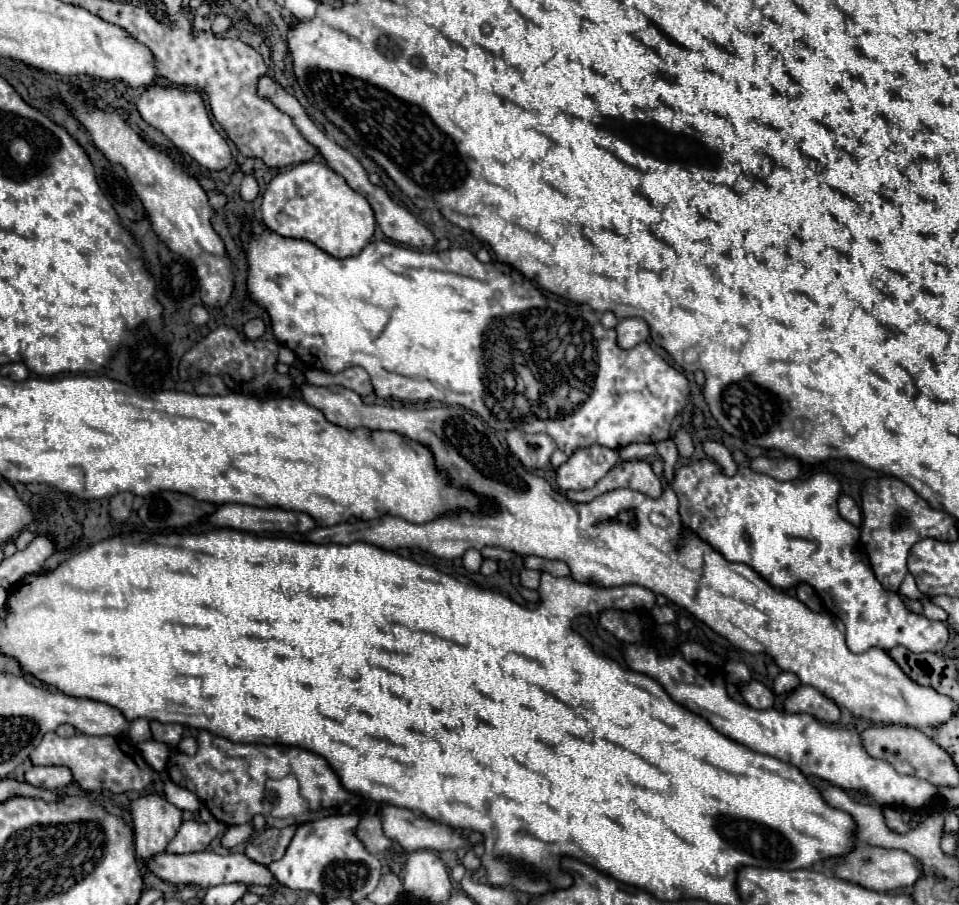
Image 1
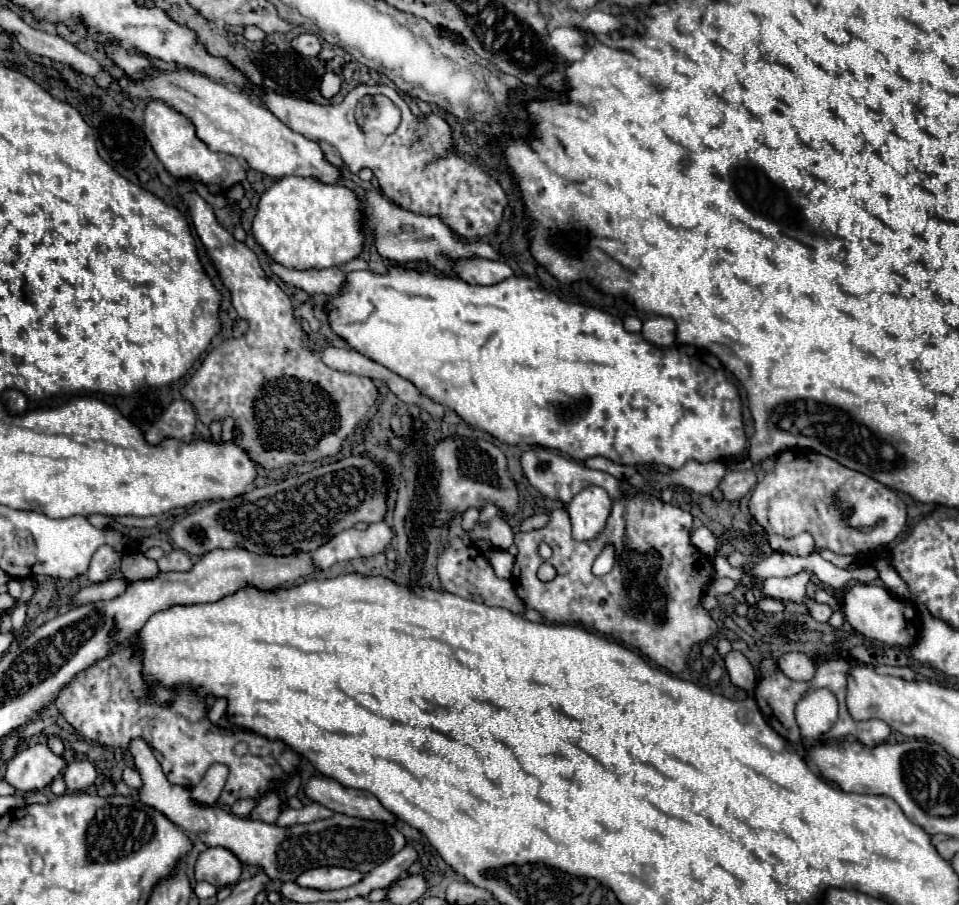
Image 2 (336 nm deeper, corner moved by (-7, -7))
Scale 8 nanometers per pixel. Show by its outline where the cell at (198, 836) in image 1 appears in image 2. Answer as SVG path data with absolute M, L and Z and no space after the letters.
M210 847L198 855L196 881L208 881L214 887L234 885L242 875L242 863L224 847Z

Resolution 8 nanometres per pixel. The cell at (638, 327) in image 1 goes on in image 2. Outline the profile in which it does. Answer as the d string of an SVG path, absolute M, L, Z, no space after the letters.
M650 317L644 321L642 335L654 345L670 347L676 343L676 323L670 317Z

